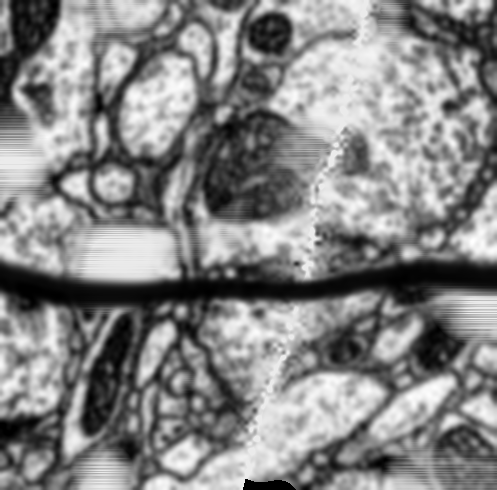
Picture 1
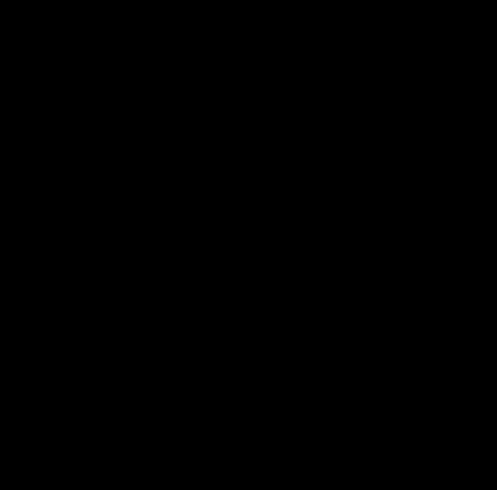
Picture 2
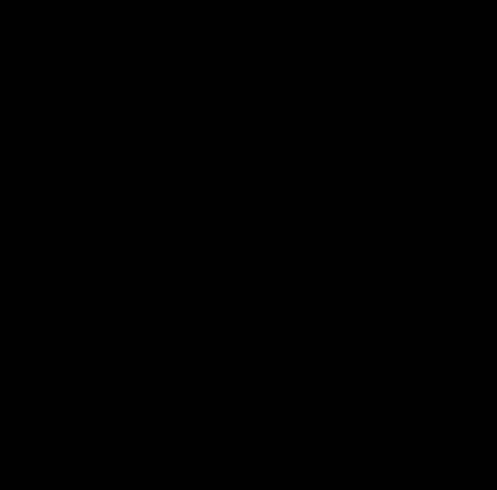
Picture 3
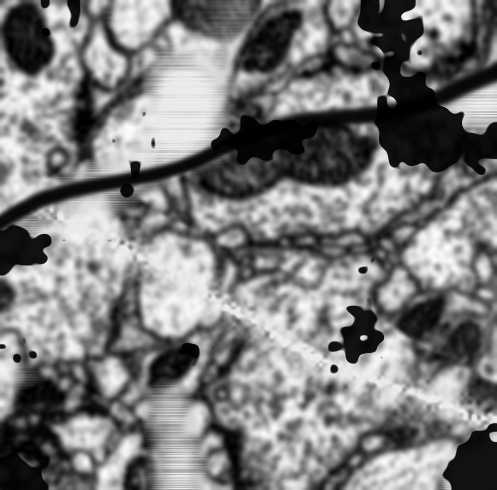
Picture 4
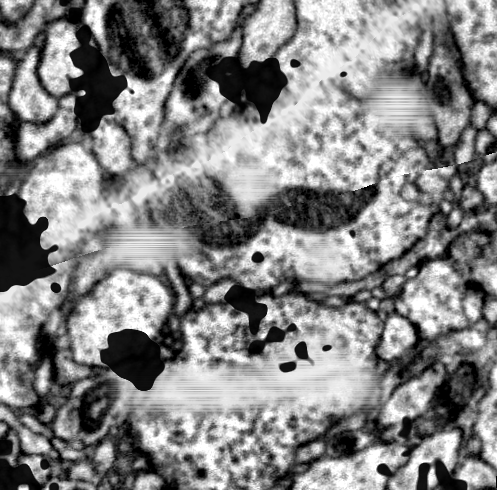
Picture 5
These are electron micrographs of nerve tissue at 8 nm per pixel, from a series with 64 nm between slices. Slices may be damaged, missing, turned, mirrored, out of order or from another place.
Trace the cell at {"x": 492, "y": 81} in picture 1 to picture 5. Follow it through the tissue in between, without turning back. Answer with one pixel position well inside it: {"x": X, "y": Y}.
{"x": 423, "y": 127}

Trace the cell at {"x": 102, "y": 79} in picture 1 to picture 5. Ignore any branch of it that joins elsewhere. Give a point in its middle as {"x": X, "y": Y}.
{"x": 33, "y": 104}

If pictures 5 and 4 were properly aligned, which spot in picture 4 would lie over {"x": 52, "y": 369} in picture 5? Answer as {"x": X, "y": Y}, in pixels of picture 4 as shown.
{"x": 121, "y": 336}

